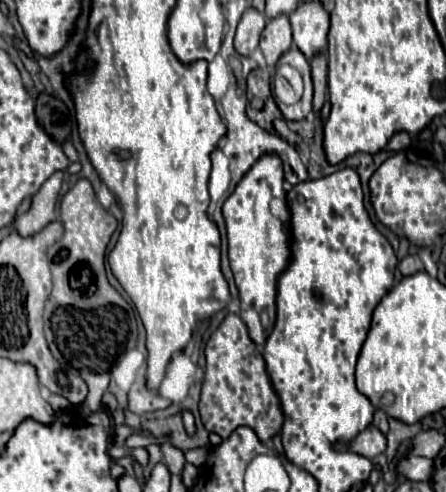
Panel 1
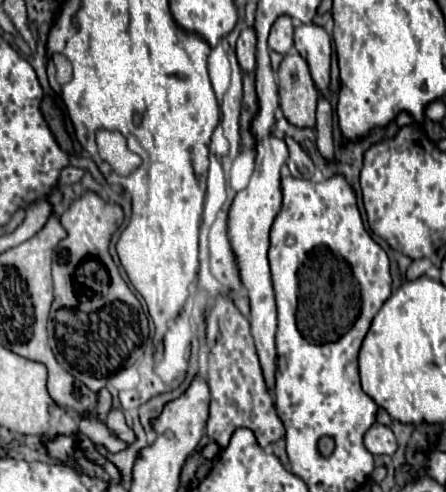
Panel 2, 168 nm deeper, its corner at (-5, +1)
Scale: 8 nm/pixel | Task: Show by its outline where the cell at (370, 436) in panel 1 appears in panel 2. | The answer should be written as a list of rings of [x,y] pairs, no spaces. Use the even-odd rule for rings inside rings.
[[[372,424],[372,428],[364,436],[364,446],[370,454],[394,454],[396,452],[396,438],[388,426]]]

